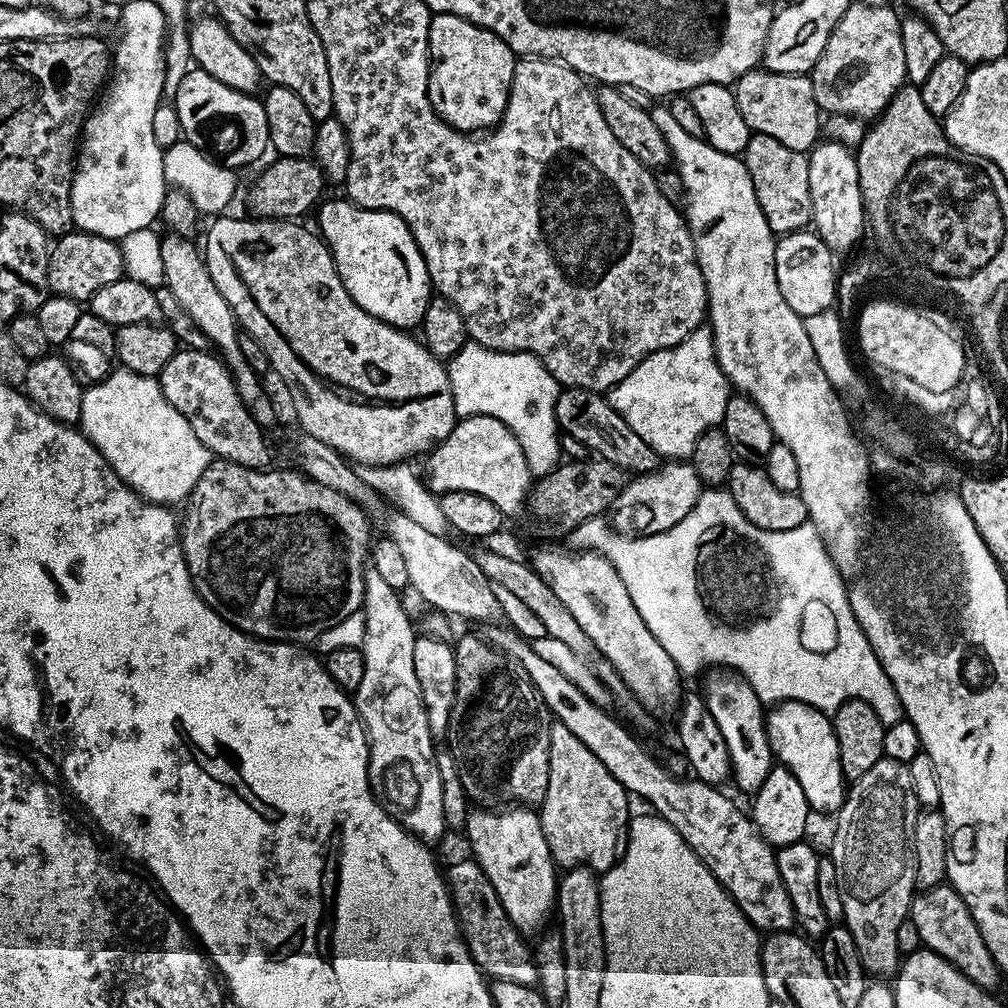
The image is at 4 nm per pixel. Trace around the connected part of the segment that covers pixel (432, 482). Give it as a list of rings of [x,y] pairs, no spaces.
[[[463,417],[452,433],[427,453],[426,460],[426,484],[432,492],[477,492],[490,498],[490,502],[494,502],[494,506],[498,506],[498,510],[502,510],[508,518],[525,511],[534,477],[528,468],[526,454],[522,454],[522,446],[518,446],[518,438],[514,438],[512,431],[498,422],[498,418]]]

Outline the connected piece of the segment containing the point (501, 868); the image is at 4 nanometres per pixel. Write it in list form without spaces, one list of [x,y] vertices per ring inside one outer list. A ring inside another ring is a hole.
[[[528,806],[472,810],[468,814],[467,832],[472,839],[471,855],[482,866],[486,878],[490,878],[510,922],[522,934],[539,933],[548,915],[553,915],[558,883],[558,868],[546,846],[539,815]]]

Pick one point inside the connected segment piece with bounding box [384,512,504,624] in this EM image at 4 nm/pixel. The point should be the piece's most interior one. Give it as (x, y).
(448, 579)

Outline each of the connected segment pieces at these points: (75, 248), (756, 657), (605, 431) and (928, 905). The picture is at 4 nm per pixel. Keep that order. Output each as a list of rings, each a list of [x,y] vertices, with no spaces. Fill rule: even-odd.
[[[66,232],[51,245],[48,253],[48,286],[57,296],[88,302],[102,286],[110,286],[110,282],[118,282],[125,276],[121,245],[93,232]]]
[[[708,490],[701,495],[699,502],[694,506],[694,510],[690,514],[686,514],[686,518],[682,518],[682,522],[678,522],[678,526],[674,526],[670,530],[659,532],[653,536],[620,536],[618,542],[620,542],[620,552],[623,558],[626,560],[636,560],[636,584],[634,580],[634,583],[630,587],[630,598],[634,598],[634,606],[638,606],[638,614],[642,614],[646,626],[650,626],[654,638],[658,638],[658,642],[662,642],[662,650],[666,650],[666,654],[670,654],[670,658],[674,658],[676,667],[680,669],[681,673],[688,674],[688,672],[696,672],[699,668],[700,672],[701,670],[707,669],[709,666],[728,665],[731,668],[735,668],[748,680],[750,686],[753,687],[753,690],[755,690],[761,701],[764,702],[768,702],[768,700],[772,700],[771,702],[797,700],[803,704],[814,706],[820,712],[831,714],[835,712],[838,706],[845,704],[847,700],[861,700],[862,702],[866,702],[878,713],[880,721],[883,722],[885,726],[902,719],[902,709],[898,694],[894,690],[890,678],[886,678],[886,670],[882,670],[882,666],[878,662],[878,658],[874,654],[874,650],[866,638],[866,634],[862,634],[862,630],[858,626],[858,622],[850,610],[850,602],[848,601],[849,589],[847,587],[844,588],[844,584],[846,584],[845,577],[841,576],[840,571],[832,565],[832,560],[828,557],[828,547],[824,545],[824,540],[820,537],[820,531],[815,528],[811,522],[803,524],[794,530],[762,530],[758,526],[754,526],[754,522],[750,522],[750,518],[746,518],[746,514],[742,514],[742,510],[738,510],[738,502],[734,502],[731,492],[727,490]]]
[[[564,388],[556,403],[556,422],[561,433],[573,435],[599,459],[614,462],[629,474],[654,472],[662,463],[662,457],[652,449],[650,442],[644,441],[635,430],[630,430],[630,422],[610,406],[607,395],[585,388]]]
[[[935,884],[933,888],[917,891],[912,897],[910,919],[918,929],[918,938],[927,951],[938,954],[950,962],[970,982],[985,990],[995,989],[995,984],[1002,979],[996,959],[990,954],[966,902],[952,888],[951,884]]]

